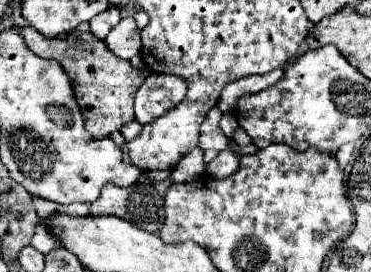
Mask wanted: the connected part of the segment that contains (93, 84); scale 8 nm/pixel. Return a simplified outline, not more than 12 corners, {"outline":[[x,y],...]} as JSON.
{"outline":[[20,29],[74,83],[86,131],[110,137],[134,121],[152,73],[92,33],[58,39]]}

